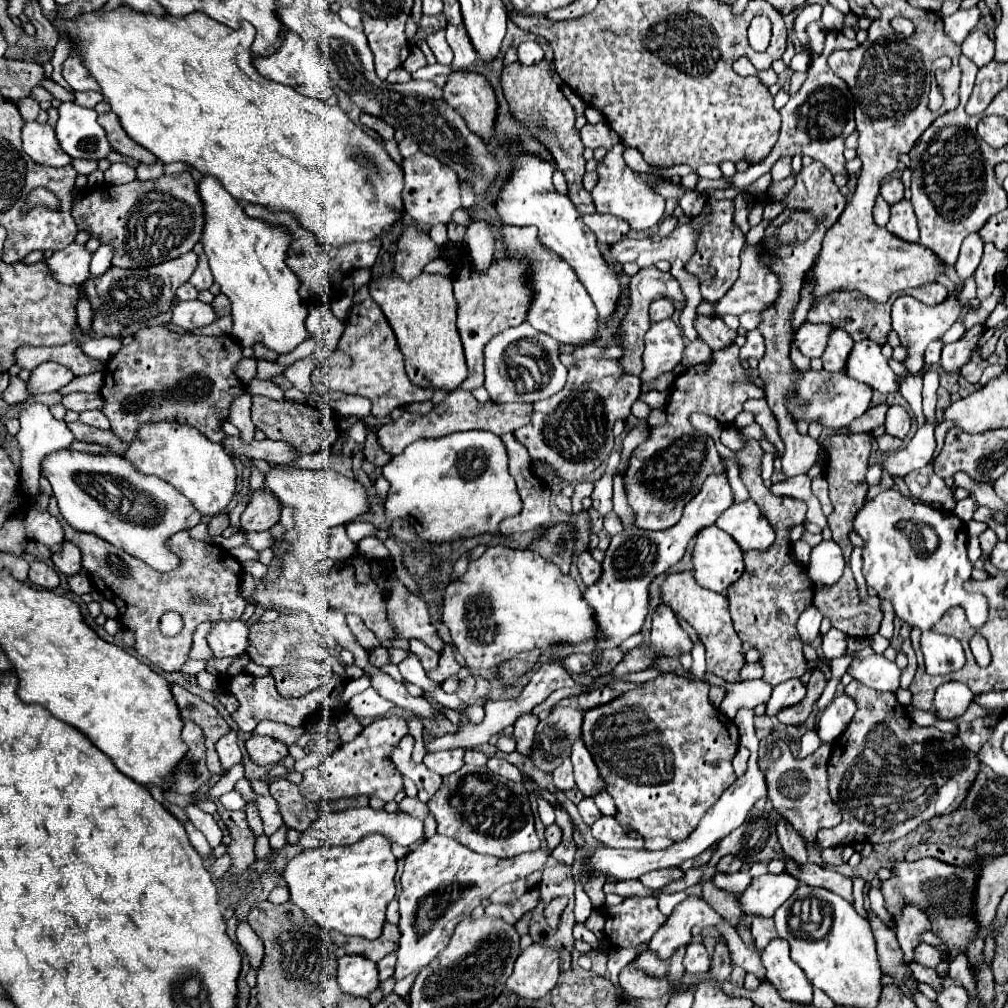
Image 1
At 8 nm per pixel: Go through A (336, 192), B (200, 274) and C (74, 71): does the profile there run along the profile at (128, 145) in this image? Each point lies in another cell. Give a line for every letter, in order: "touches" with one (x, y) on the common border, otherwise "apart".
A: touches (132, 138)
B: apart
C: apart

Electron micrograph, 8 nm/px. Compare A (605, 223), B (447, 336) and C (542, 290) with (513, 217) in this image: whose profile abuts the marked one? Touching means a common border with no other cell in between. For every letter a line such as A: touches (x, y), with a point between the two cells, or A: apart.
A: touches (589, 228)
B: apart
C: touches (561, 257)

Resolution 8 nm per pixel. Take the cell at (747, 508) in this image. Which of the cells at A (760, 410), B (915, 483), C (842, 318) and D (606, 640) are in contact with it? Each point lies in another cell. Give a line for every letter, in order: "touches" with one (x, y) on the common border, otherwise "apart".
A: apart
B: apart
C: apart
D: touches (722, 512)

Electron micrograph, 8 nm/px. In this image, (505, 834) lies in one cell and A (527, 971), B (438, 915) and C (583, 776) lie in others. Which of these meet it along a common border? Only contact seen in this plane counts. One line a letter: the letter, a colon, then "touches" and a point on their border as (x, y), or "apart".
A: apart
B: touches (482, 853)
C: apart

